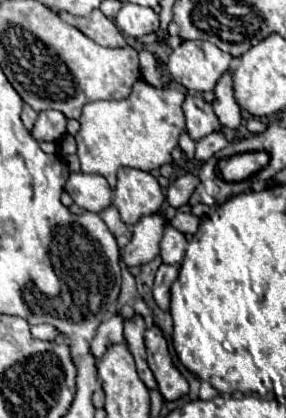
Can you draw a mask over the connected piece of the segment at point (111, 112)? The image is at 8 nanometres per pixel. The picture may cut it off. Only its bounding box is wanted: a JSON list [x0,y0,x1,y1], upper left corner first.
[75,80,185,188]

